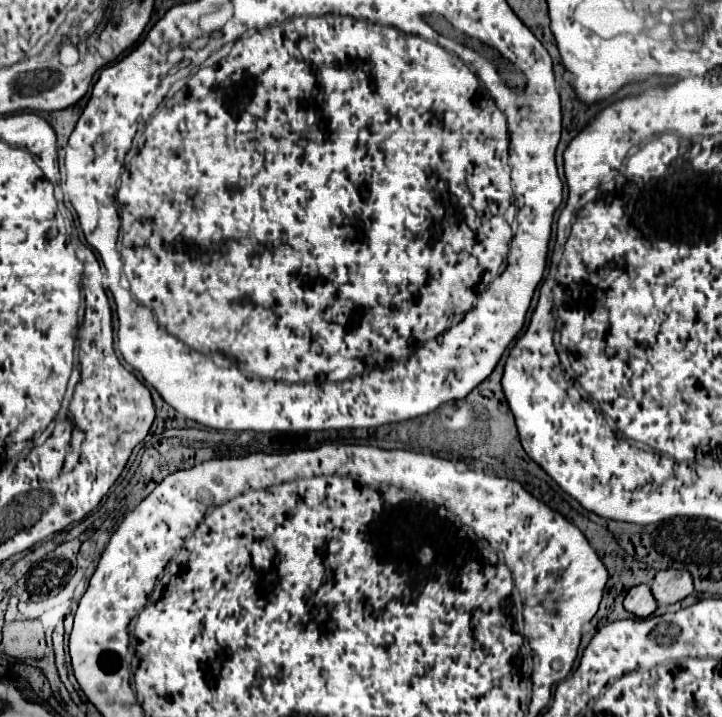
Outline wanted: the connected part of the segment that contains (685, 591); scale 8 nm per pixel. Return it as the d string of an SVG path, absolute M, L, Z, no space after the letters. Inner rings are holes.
M660 570L652 582L652 594L658 604L676 604L692 592L692 576L686 570Z

